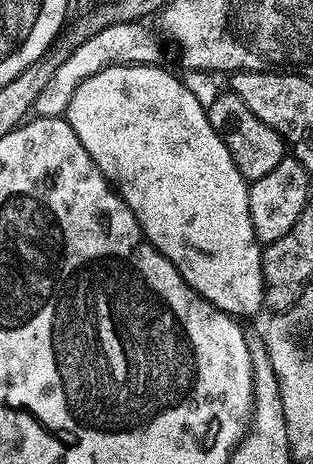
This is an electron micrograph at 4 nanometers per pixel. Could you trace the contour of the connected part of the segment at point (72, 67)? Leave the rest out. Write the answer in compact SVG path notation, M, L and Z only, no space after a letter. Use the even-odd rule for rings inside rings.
M139 22L115 23L98 33L94 33L82 45L65 55L62 65L54 69L54 77L46 81L46 87L38 93L34 111L40 117L60 117L65 114L70 105L70 97L74 97L74 89L86 77L94 77L107 67L130 67L134 63L156 65L160 60L160 43L148 31L143 31Z

